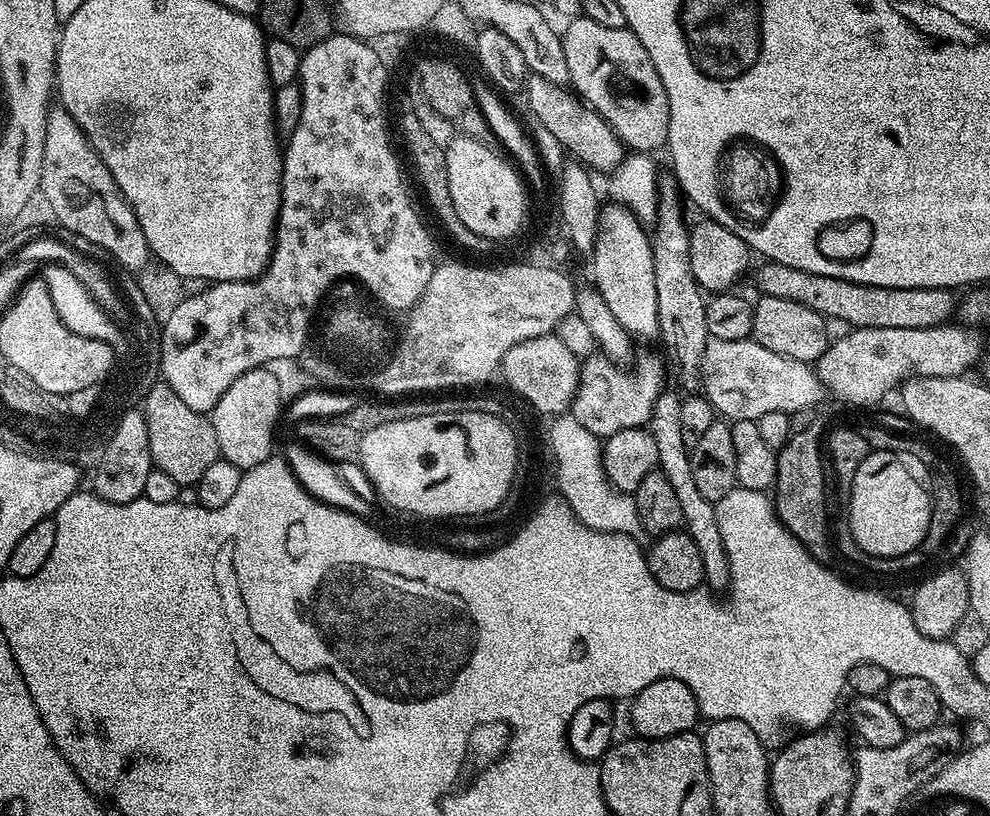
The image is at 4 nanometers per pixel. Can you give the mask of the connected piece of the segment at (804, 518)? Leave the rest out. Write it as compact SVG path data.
M816 428L793 431L792 436L776 452L774 503L784 528L794 534L815 560L827 561L834 548L828 545L828 496L824 493L826 456L822 451L822 432Z

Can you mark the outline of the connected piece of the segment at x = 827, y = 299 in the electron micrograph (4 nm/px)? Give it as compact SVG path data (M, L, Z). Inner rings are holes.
M771 262L761 263L756 284L765 296L786 298L810 306L825 321L841 320L852 328L933 328L949 323L958 312L958 296L950 288L887 288L830 278L830 274L810 274ZM957 296L957 300L956 300Z

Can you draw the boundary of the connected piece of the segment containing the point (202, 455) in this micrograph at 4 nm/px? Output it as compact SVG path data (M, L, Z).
M154 383L143 398L142 411L148 420L153 465L170 474L174 482L194 486L210 467L210 462L221 459L218 434L214 434L211 419L203 412L190 410L169 384Z

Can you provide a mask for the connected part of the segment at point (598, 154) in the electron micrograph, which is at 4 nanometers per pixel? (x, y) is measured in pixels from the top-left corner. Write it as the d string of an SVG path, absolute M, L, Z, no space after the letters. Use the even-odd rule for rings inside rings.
M529 75L524 81L522 92L523 95L528 95L528 108L540 119L541 126L562 147L569 148L580 164L592 170L597 168L598 171L608 174L622 163L626 149L614 134L612 127L593 108L573 95L567 87L552 84L540 76Z

